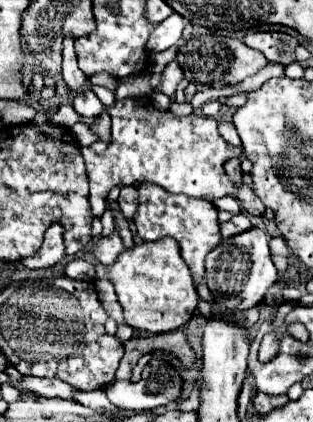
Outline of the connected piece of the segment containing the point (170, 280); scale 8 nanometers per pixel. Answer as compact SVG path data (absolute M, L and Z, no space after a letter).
M167 237L165 241L135 245L129 251L123 251L119 259L107 267L107 279L115 285L119 303L123 307L125 323L137 333L157 335L167 331L177 331L197 311L199 295L193 285L189 267L185 265L177 243Z

